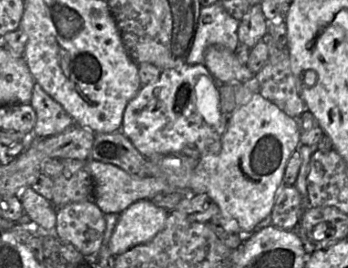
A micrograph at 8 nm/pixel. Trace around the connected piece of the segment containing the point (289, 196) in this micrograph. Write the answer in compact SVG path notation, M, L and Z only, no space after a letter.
M294 185L280 188L270 215L272 225L282 230L295 230L303 215L302 200Z

